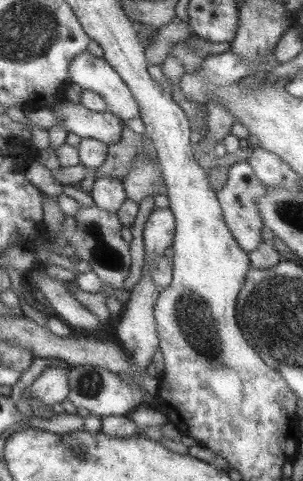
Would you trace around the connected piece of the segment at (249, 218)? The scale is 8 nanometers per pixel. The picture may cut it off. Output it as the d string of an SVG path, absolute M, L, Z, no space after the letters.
M247 162L233 163L228 167L227 182L222 189L215 192L221 216L224 220L230 234L234 237L236 244L240 249L249 252L255 249L258 243L264 242L260 237L262 218L255 206L255 200L266 193L266 188L262 185L254 175L252 168Z

